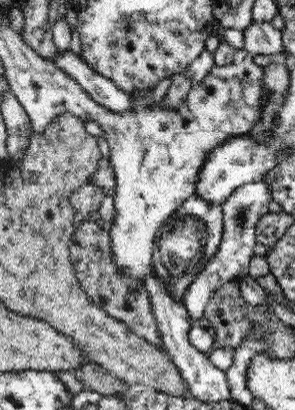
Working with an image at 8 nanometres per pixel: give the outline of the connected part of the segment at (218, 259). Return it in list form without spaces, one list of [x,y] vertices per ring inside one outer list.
[[[259,180],[238,187],[222,205],[223,234],[218,251],[210,258],[210,261],[195,275],[194,281],[189,285],[183,295],[183,302],[189,311],[192,326],[199,325],[199,320],[205,315],[205,307],[210,301],[214,291],[223,283],[232,281],[234,277],[242,277],[248,274],[248,266],[254,255],[256,245],[255,225],[268,210],[268,203],[272,200],[273,189],[266,181]]]

